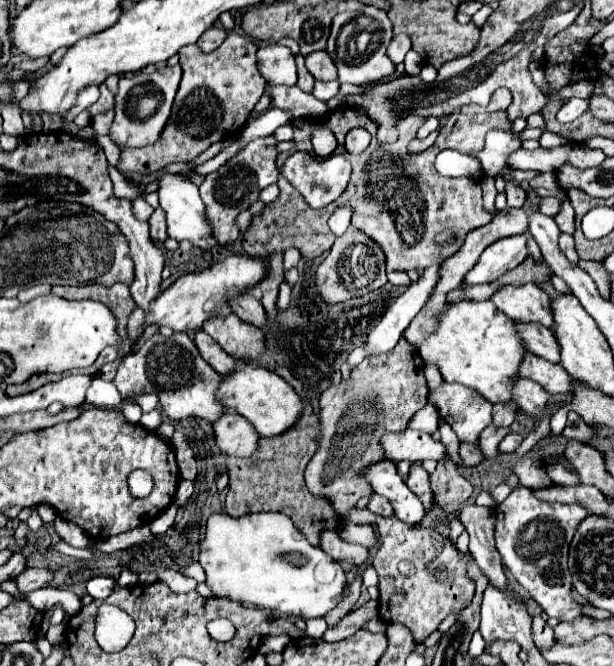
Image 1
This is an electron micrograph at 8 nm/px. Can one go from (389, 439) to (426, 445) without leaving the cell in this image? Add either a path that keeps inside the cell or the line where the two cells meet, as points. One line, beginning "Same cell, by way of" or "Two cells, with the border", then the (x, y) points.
Same cell, by way of (407, 451)

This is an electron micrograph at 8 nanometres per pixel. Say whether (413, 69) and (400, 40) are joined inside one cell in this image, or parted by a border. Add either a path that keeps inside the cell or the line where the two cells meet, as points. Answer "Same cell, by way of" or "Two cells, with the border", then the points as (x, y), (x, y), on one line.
Two cells, with the border (403, 63), (405, 56), (412, 48)

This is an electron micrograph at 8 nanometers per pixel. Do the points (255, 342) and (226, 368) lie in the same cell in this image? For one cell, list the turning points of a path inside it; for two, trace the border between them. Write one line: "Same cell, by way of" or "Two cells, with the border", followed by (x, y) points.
Two cells, with the border (202, 330), (205, 331), (205, 333), (208, 333), (229, 355), (232, 355), (239, 362)

